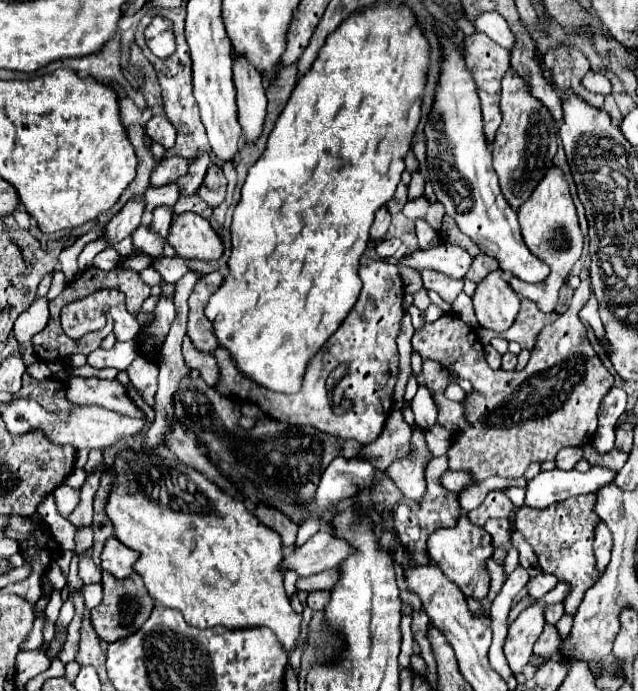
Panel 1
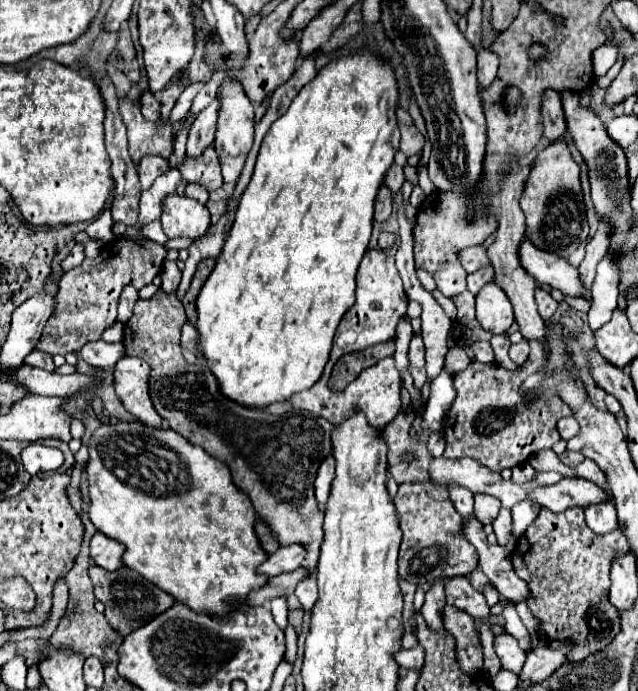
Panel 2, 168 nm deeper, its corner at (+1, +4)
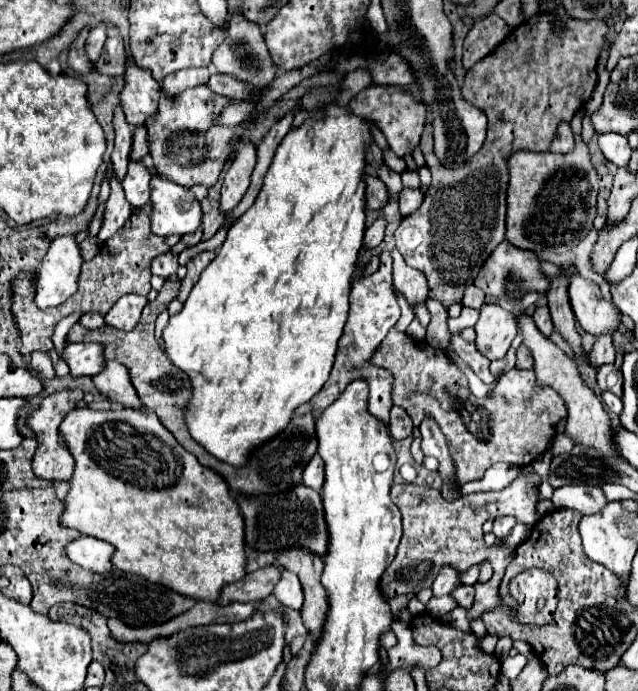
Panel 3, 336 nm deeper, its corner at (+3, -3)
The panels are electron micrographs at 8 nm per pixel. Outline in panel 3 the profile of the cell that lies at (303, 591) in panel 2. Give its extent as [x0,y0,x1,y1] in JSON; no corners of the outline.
[272,570,304,610]

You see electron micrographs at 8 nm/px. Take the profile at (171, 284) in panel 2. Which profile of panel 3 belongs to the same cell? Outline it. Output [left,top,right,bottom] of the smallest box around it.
[152,252,178,278]

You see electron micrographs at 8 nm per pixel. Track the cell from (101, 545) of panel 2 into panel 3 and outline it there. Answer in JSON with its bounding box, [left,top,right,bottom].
[66,536,114,574]

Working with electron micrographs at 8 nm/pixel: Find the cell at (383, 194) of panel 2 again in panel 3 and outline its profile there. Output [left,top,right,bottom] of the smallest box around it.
[364,174,390,210]

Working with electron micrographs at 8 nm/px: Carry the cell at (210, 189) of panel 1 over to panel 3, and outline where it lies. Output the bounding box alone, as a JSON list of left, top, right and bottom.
[146,86,252,188]

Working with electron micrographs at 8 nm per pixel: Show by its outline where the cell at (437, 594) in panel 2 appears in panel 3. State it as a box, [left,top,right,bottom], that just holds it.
[432,568,458,598]

